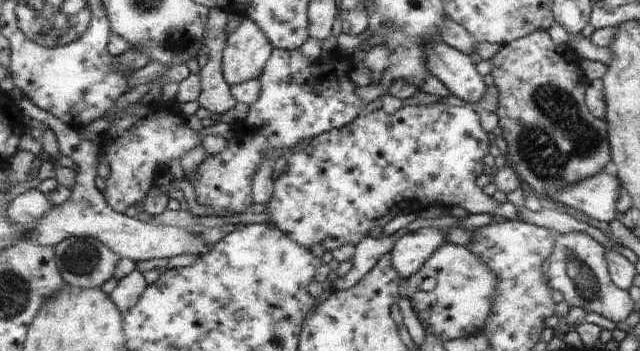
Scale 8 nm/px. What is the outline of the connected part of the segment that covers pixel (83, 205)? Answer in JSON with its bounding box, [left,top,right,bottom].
[17,93,213,262]

